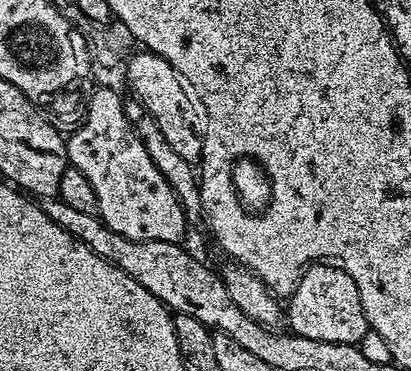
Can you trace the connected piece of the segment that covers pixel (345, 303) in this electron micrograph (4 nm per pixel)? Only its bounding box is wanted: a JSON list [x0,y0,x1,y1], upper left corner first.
[287,263,370,345]

